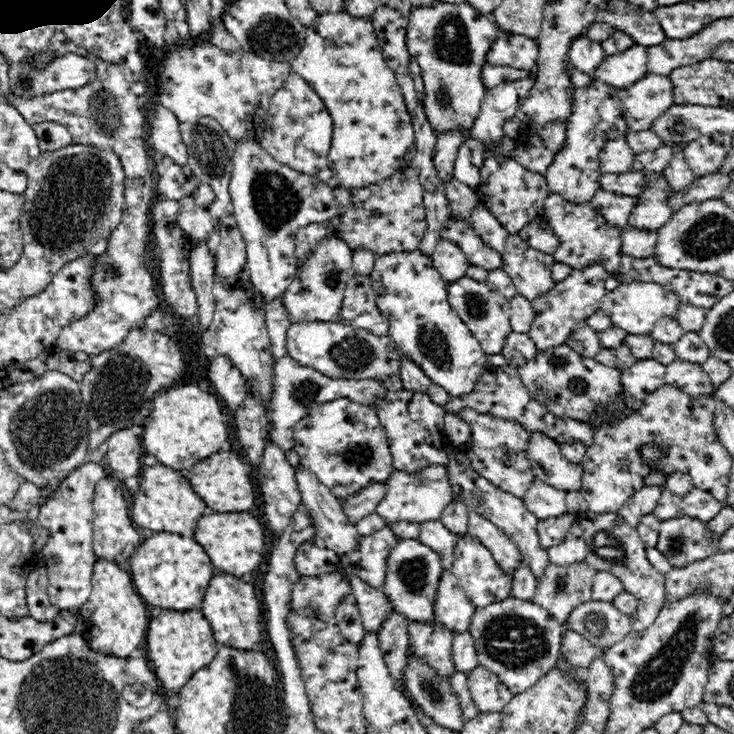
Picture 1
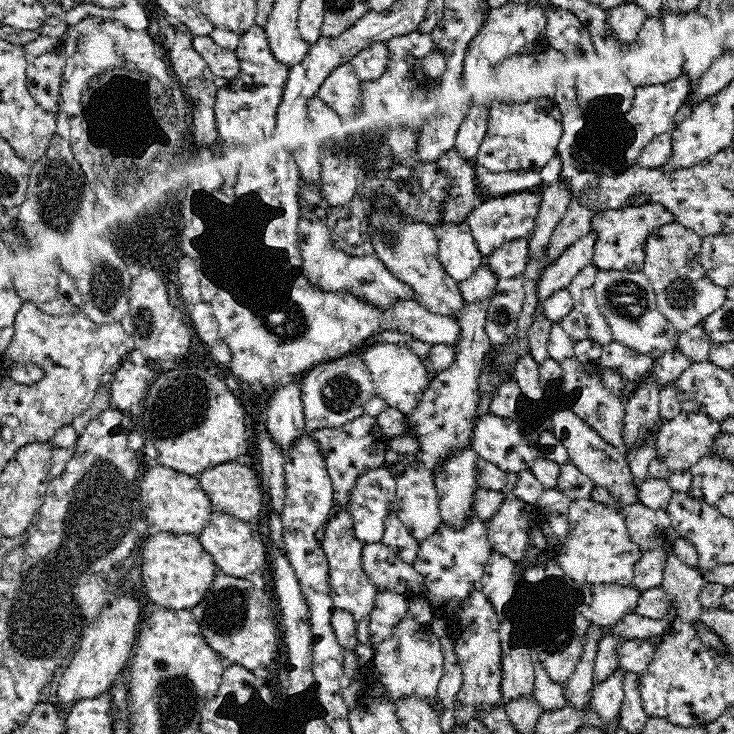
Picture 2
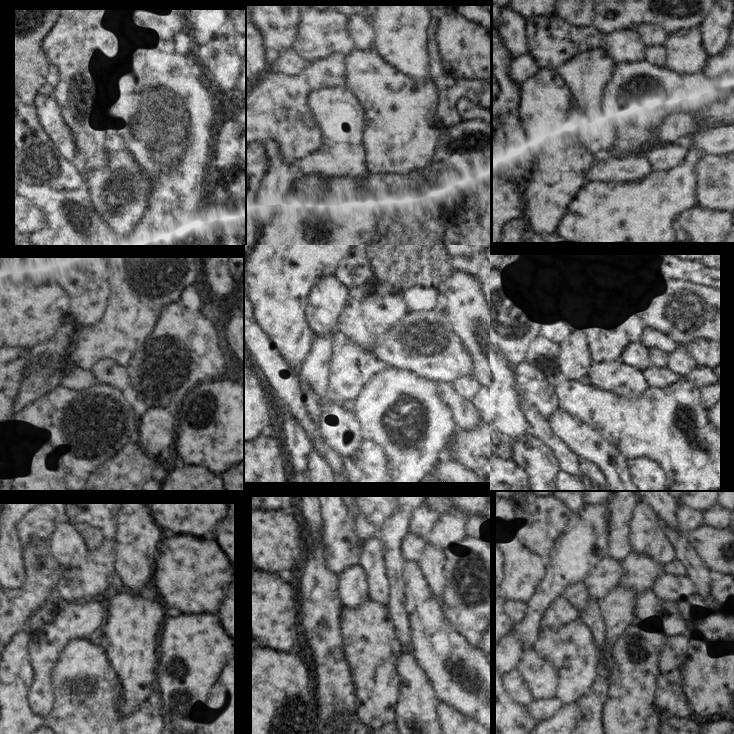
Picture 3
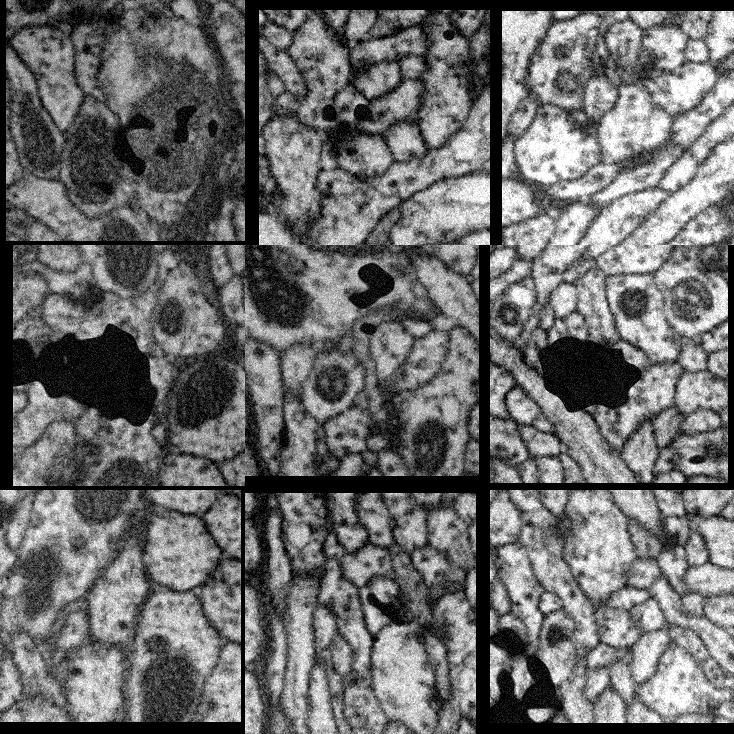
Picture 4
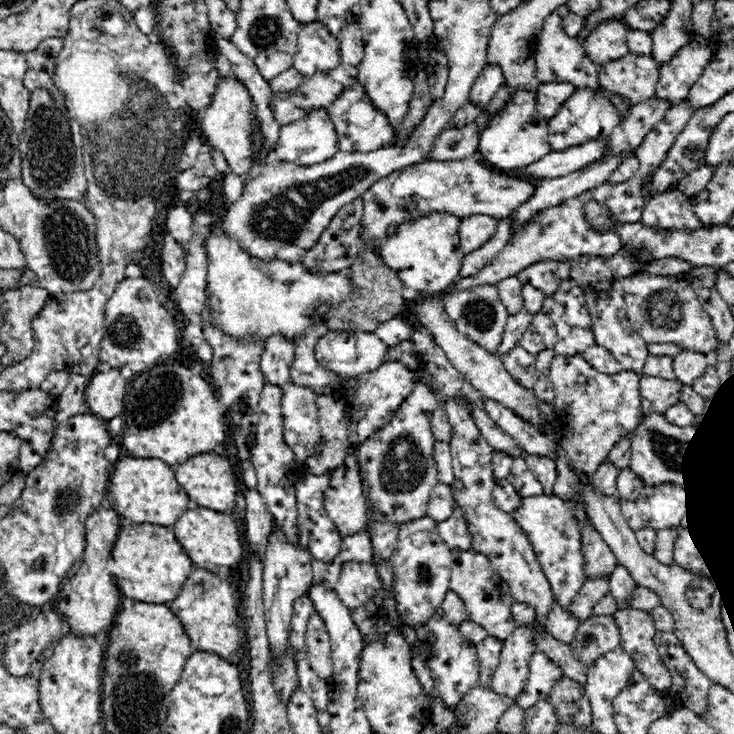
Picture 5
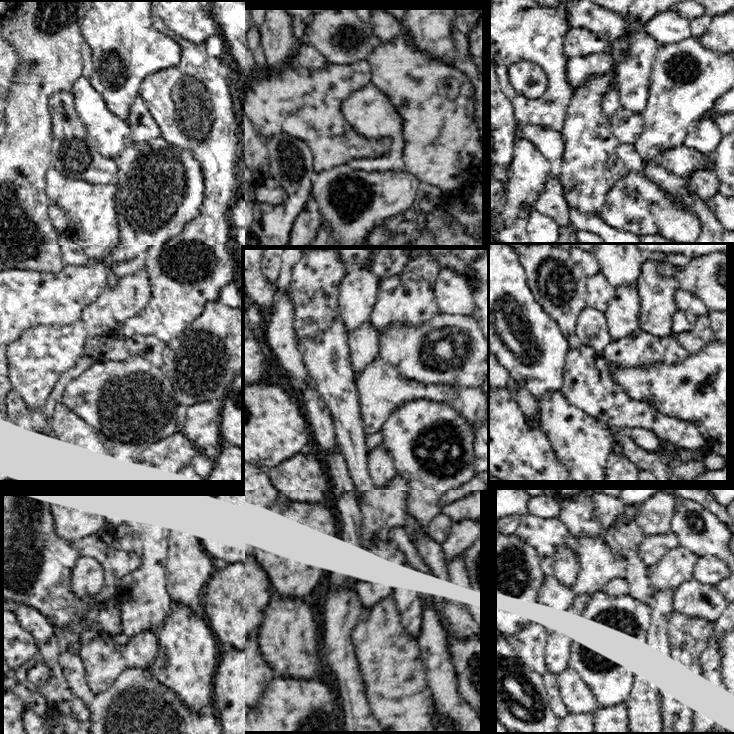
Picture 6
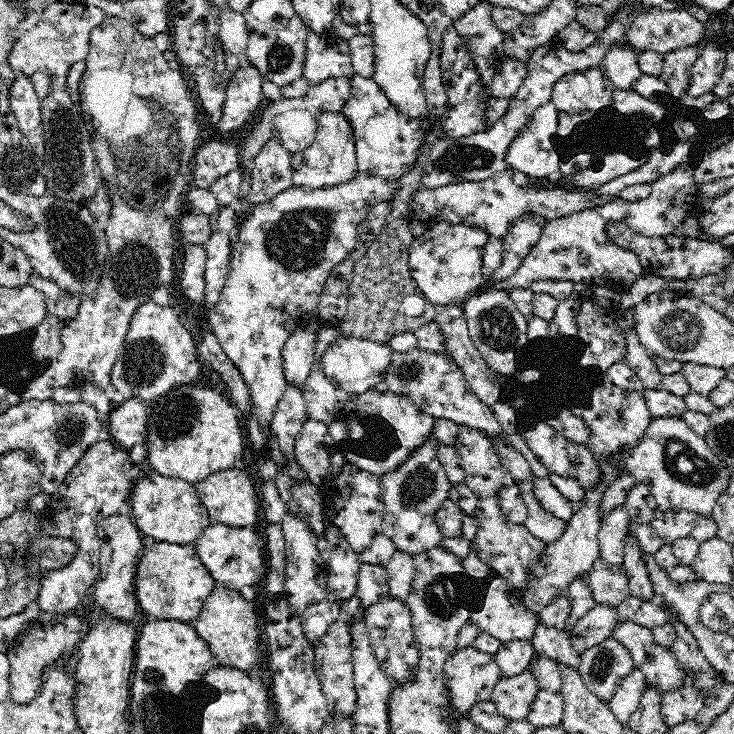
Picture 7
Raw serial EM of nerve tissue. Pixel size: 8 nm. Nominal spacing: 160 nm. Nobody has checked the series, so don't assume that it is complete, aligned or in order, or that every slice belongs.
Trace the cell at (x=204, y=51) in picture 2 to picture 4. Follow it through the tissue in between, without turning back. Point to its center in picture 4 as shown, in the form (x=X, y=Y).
(x=281, y=64)

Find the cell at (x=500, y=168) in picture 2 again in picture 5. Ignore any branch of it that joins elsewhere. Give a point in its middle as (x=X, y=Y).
(x=515, y=138)

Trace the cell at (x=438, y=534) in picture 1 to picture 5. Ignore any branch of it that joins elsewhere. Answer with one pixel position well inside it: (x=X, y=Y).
(x=487, y=598)

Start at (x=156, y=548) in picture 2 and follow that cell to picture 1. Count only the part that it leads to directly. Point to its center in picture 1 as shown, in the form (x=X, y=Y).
(x=169, y=572)

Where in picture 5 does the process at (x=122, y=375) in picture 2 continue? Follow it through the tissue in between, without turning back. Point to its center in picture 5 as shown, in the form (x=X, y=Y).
(x=105, y=397)

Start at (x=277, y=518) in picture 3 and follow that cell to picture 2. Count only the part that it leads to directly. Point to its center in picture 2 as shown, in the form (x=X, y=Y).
(x=238, y=549)

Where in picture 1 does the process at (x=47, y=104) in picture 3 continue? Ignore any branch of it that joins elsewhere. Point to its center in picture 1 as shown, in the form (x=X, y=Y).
(x=15, y=142)

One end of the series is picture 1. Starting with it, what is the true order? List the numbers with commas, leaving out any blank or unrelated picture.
1, 6, 3, 7, 5, 4, 2

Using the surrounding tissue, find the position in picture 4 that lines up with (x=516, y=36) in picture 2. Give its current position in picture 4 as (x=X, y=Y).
(x=562, y=50)

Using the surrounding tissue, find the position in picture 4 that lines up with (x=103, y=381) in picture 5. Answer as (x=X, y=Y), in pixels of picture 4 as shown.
(x=157, y=374)

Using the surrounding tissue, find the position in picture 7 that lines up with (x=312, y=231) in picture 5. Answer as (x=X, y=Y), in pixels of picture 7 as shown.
(x=325, y=251)

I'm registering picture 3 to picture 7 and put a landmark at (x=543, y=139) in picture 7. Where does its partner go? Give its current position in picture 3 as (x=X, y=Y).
(x=545, y=114)

